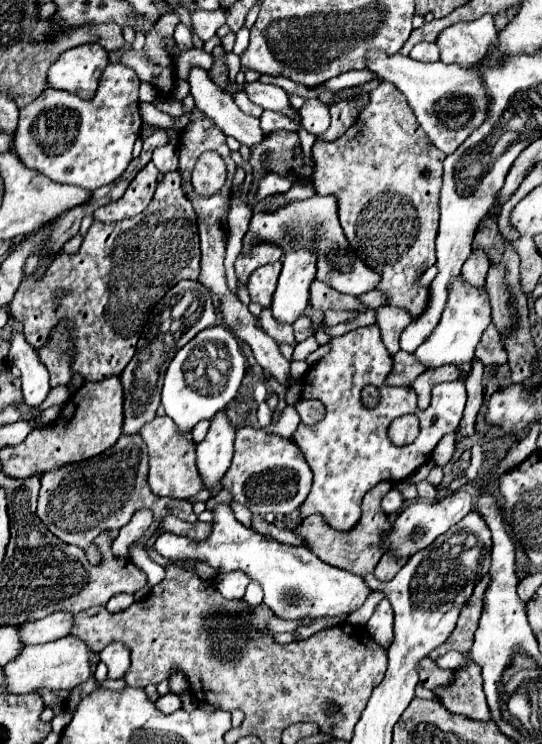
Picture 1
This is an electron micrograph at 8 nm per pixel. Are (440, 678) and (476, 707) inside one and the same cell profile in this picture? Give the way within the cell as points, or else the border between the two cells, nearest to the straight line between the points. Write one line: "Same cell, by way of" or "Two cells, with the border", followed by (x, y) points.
Two cells, with the border (435, 692), (437, 689), (448, 689), (448, 686), (452, 685), (453, 677), (456, 675), (458, 669)

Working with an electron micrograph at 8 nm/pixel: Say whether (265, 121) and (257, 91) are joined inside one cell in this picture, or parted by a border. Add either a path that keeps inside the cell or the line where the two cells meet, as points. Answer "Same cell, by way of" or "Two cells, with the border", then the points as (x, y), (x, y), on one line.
Two cells, with the border (263, 110), (271, 110), (279, 112), (285, 117), (288, 116), (290, 120), (297, 124), (299, 129)

